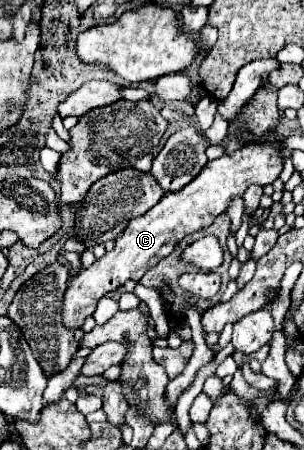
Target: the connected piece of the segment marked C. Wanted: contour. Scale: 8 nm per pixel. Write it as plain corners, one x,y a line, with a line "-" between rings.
276,140
264,144
246,144
232,156
222,156
208,162
202,172
182,190
166,192
158,206
154,206
154,210
148,210
144,216
130,220
126,230
116,238
116,246
112,252
106,252
92,266
82,268
76,276
72,276
70,286
64,294
62,310
66,326
80,328
84,324
84,318
94,312
98,298
102,298
110,290
116,290
128,278
138,282
144,272
148,272
156,262
168,256
184,236
208,228
212,220
226,210
232,196
244,194
244,190
252,184
272,184
282,172
282,164
284,158

